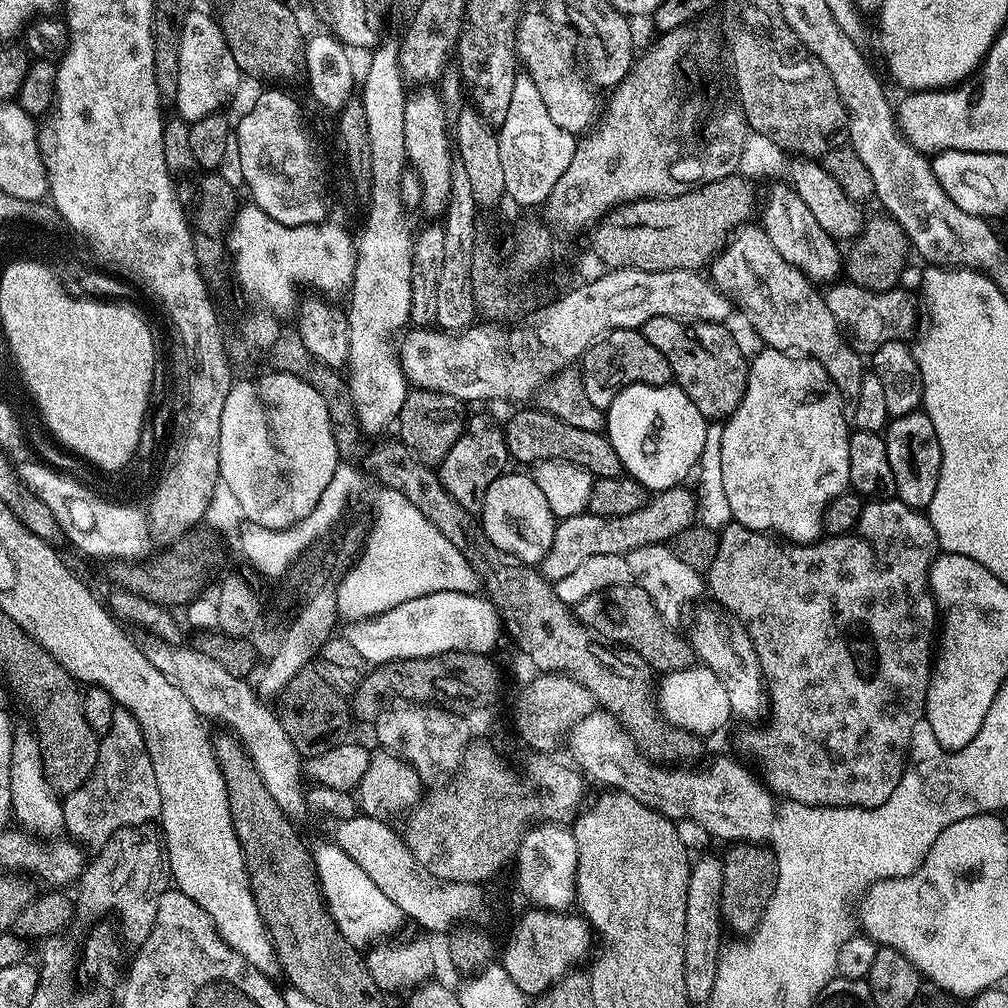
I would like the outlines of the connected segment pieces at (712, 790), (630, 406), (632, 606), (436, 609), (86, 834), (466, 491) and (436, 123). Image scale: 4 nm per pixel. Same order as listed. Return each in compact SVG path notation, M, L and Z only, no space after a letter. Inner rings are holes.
M593 710L573 725L566 736L566 748L567 744L572 751L571 763L585 777L593 776L598 783L605 784L605 789L625 792L638 798L638 802L650 806L655 812L661 812L670 820L677 822L693 820L698 826L705 827L710 836L717 841L720 839L728 840L727 842L764 842L771 837L772 819L776 817L773 793L755 775L752 777L739 764L741 763L739 759L736 761L728 756L720 756L706 772L692 772L696 770L653 764L636 749L619 722L609 712L603 710Z
M631 384L617 394L612 405L606 410L606 435L614 450L618 450L618 458L622 458L624 472L652 494L683 485L687 481L684 479L691 472L693 475L697 471L709 430L709 421L705 420L698 406L690 402L690 398L681 388L672 384L662 386Z
M634 582L610 586L606 590L590 594L575 605L574 611L576 617L599 639L616 646L625 644L625 649L637 652L649 668L657 673L677 672L697 663L696 652L687 635L680 633L679 636L654 606L650 594L646 594L646 590L642 590L642 586Z
M439 592L426 594L422 598L410 598L410 602L402 602L402 606L394 606L371 620L353 623L349 628L352 629L346 632L346 638L352 643L354 650L358 650L358 654L362 654L362 658L369 665L379 666L395 660L413 660L447 652L492 654L496 643L500 640L500 630L502 634L502 619L501 612L487 595L470 592Z
M119 706L114 710L114 722L110 722L110 730L103 733L91 768L92 773L84 776L84 784L62 800L63 827L72 835L99 846L119 828L159 821L162 794L158 794L158 778L154 778L154 766L146 750L144 735L130 710Z
M469 415L464 432L439 465L438 475L442 486L446 486L450 498L454 498L458 506L462 506L470 513L479 514L486 502L486 490L490 482L504 475L509 464L510 457L504 441L503 427L499 423L496 425L488 416Z
M420 90L405 102L405 154L411 171L421 182L420 208L428 216L443 217L450 202L450 170L454 159L450 147L450 124L447 124L444 104L432 90Z

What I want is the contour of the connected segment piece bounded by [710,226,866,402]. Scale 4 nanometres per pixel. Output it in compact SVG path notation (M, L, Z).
M745 226L735 233L731 237L727 247L723 248L719 254L716 255L716 259L712 261L710 265L710 279L716 288L722 295L727 296L732 301L733 305L741 312L742 315L748 319L748 324L756 332L761 332L764 335L763 343L769 348L777 348L779 352L790 352L793 354L799 354L809 360L816 360L822 367L830 374L830 378L834 382L834 386L838 386L840 395L844 397L845 401L855 402L858 398L858 390L862 390L862 378L866 374L866 364L860 361L860 356L855 352L857 349L853 347L851 343L846 339L845 333L840 327L840 323L834 318L834 314L830 314L830 310L826 306L821 289L817 285L813 284L808 277L801 274L801 272L794 266L790 266L790 262L786 262L786 258L782 258L782 254L778 254L777 248L774 247L774 242L770 242L770 238L765 234L763 227Z

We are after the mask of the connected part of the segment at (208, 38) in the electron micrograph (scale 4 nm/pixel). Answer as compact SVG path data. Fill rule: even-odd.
M200 10L186 14L186 22L182 22L182 42L178 46L175 115L191 122L220 112L223 104L239 90L240 80L242 81L242 73L238 70L238 62L234 62L234 54L230 54L230 46L226 46L226 38L222 34L217 17L207 16Z

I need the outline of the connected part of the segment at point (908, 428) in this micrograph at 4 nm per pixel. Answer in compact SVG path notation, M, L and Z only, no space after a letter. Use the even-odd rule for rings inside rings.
M922 410L902 414L889 419L882 432L886 442L886 458L890 458L890 470L894 470L895 499L917 510L926 510L938 490L938 474L942 470L942 450L938 446L938 434L934 422Z

